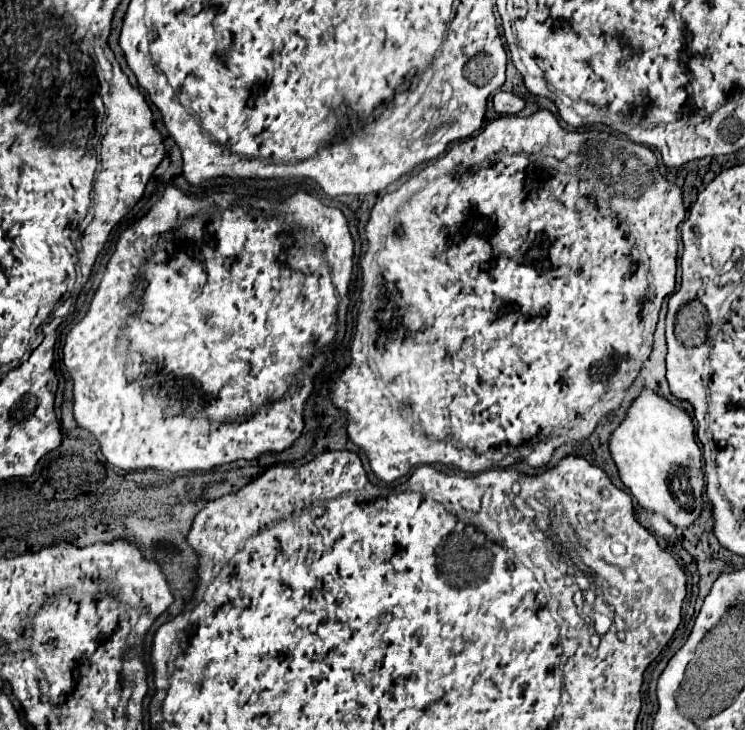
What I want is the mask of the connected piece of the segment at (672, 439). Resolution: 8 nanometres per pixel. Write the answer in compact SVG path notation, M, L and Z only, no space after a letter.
M643 388L641 396L629 406L625 420L611 436L611 456L617 464L621 482L631 490L641 508L663 514L673 526L689 528L695 524L703 510L703 470L701 470L701 448L695 440L695 428L689 414L669 404L659 394Z

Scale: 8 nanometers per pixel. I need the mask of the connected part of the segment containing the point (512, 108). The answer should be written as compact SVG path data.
M497 92L493 96L493 108L499 116L511 116L511 114L519 114L525 108L523 98L511 94L511 92Z

